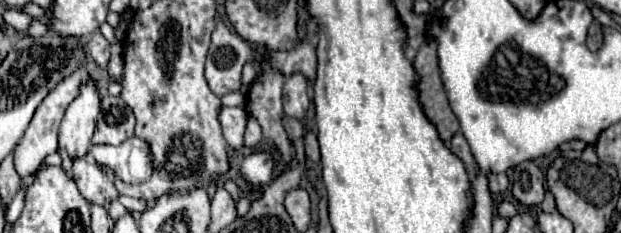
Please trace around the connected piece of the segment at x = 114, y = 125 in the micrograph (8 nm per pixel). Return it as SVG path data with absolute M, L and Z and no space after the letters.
M104 96L100 102L92 144L118 146L134 136L134 124L134 114L120 96Z

